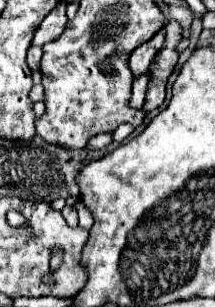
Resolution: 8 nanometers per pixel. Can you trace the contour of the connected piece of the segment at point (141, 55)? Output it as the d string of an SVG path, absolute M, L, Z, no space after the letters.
M162 27L150 41L142 43L142 45L130 55L130 69L132 69L134 77L148 71L148 67L150 67L154 55L164 47L164 41L166 41L166 27Z

